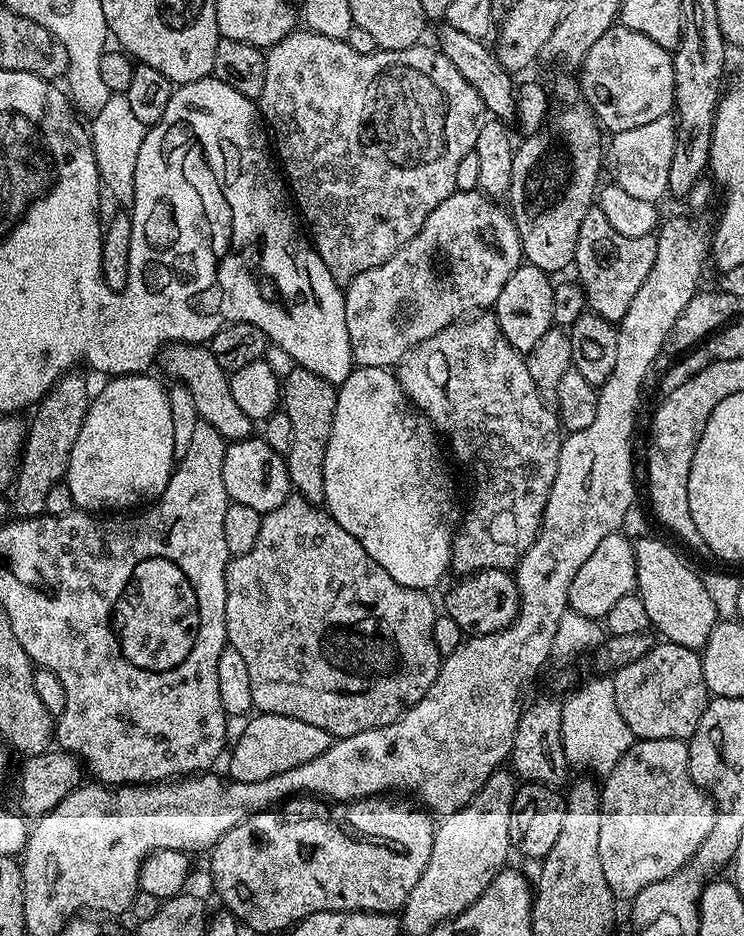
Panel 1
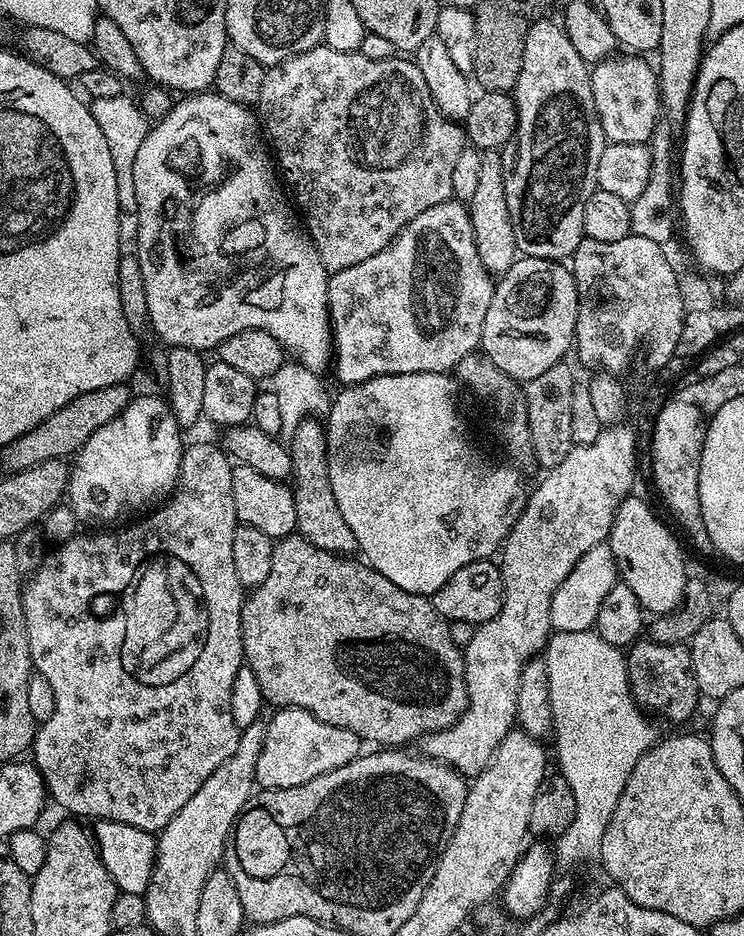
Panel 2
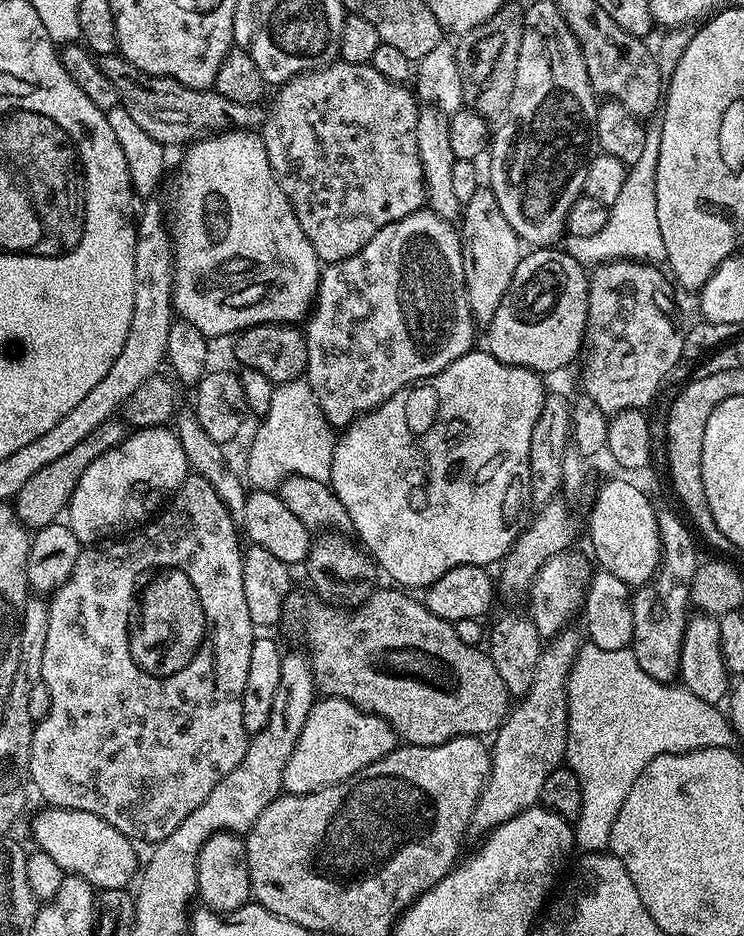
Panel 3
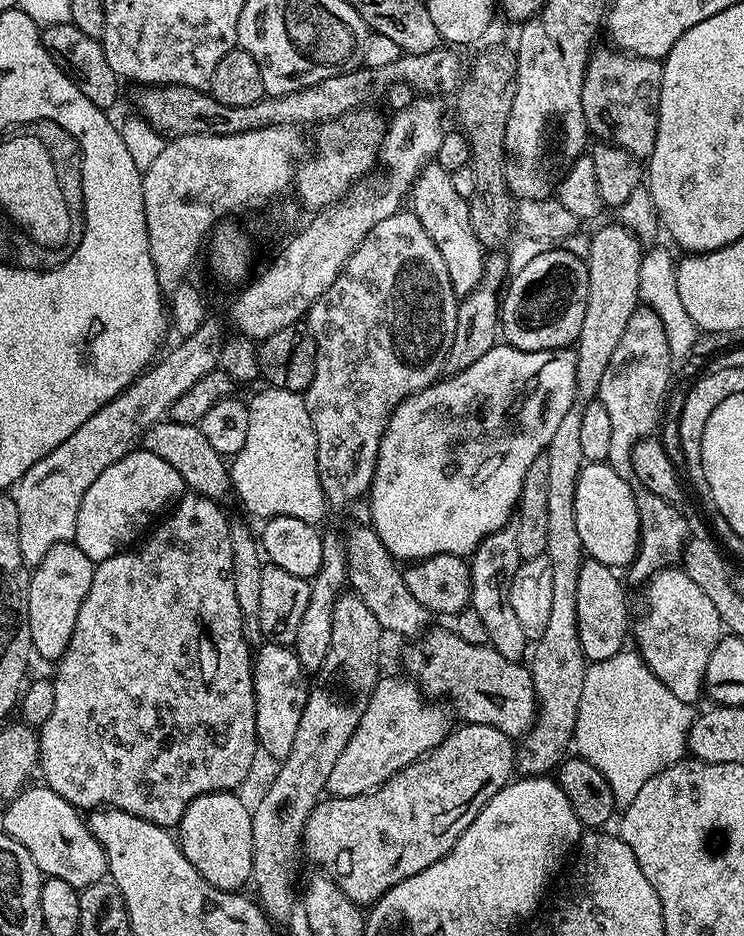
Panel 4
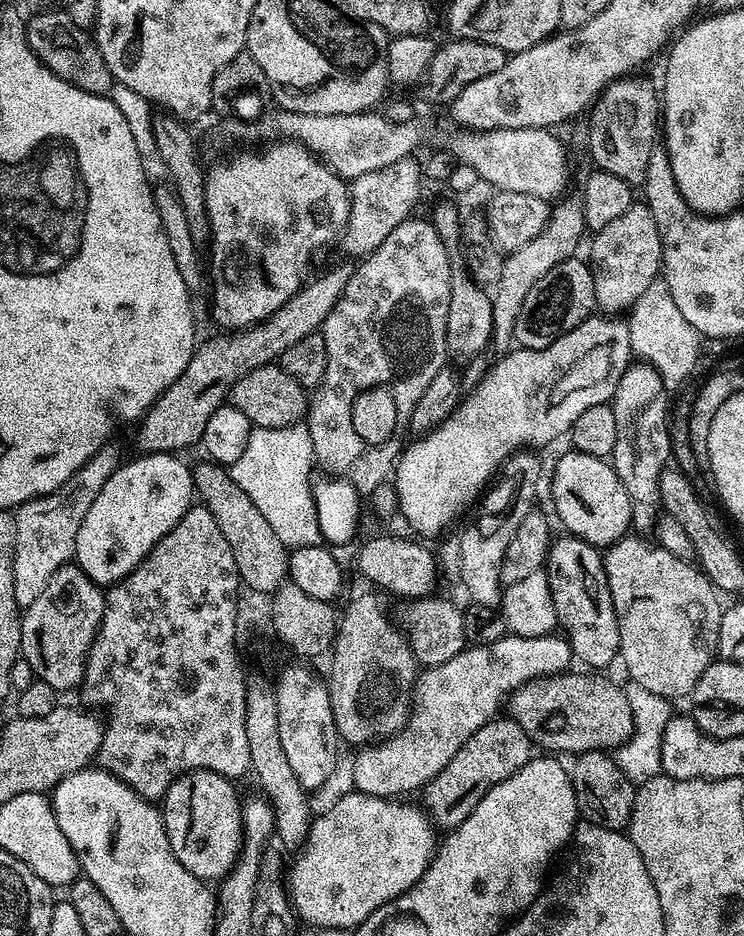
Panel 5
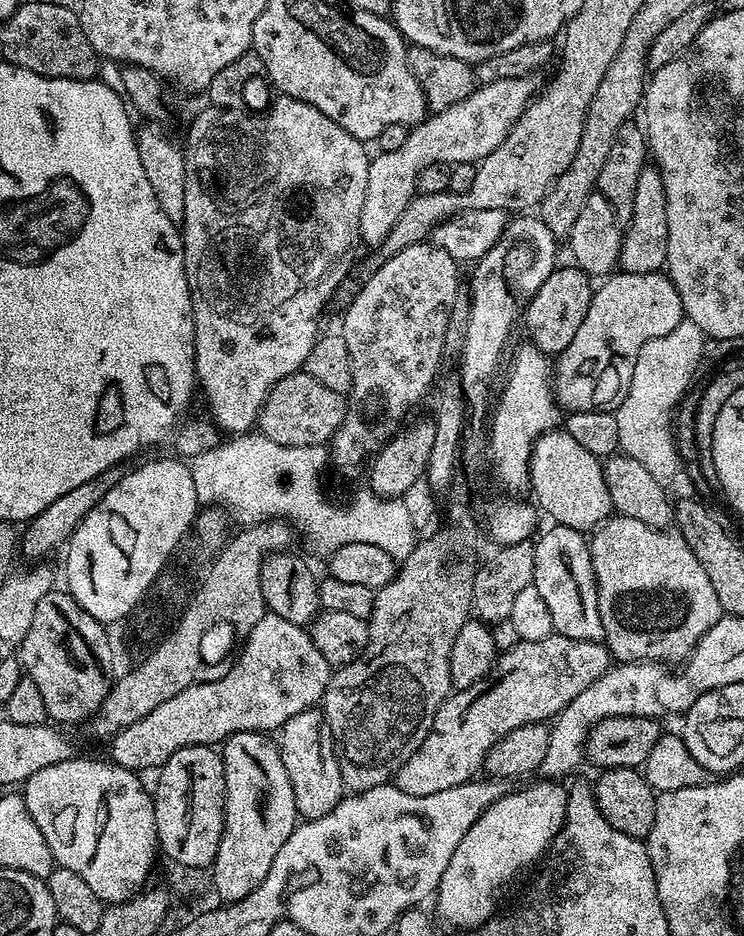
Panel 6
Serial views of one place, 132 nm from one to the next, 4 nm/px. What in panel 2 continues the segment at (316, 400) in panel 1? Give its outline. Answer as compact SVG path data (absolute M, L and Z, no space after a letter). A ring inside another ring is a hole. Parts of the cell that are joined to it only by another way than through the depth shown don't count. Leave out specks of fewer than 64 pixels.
M316 418L303 420L290 432L290 438L292 438L290 487L294 498L296 532L322 550L334 552L337 556L351 557L357 551L356 539L354 530L350 530L350 526L346 526L346 518L342 518L342 510L338 510L338 501L334 499L334 486L330 486L328 433L325 425Z

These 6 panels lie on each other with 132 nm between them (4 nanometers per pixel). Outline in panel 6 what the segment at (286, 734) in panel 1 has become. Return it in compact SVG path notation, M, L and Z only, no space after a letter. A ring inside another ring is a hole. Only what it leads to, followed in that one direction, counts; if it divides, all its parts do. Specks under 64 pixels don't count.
M555 634L542 642L521 640L510 650L499 653L492 671L485 679L471 684L469 688L453 691L441 702L434 714L432 731L422 746L418 746L418 750L397 770L394 777L396 788L402 790L402 794L425 796L438 794L438 790L450 790L450 786L458 786L473 779L483 769L486 754L503 736L510 734L510 730L527 724L548 722L559 716L565 706L574 702L574 698L578 698L586 686L606 674L609 667L610 653L603 643L571 640Z

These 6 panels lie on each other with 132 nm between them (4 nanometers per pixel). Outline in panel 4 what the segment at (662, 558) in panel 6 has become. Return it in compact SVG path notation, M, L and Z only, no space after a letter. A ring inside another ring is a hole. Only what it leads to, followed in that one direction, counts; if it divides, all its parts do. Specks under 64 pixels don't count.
M673 566L654 574L643 585L644 609L640 617L634 620L634 640L638 654L646 662L646 666L670 690L677 698L690 705L697 703L699 696L703 697L706 692L704 675L706 674L706 662L710 662L710 654L714 654L714 646L719 642L722 635L722 625L718 618L718 610L714 610L710 598L695 582L684 573L683 567Z

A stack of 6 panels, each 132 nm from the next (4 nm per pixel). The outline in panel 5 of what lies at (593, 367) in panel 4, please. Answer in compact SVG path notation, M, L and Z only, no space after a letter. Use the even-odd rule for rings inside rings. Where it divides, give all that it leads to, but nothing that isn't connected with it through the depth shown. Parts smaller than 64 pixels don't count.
M634 202L610 226L600 228L592 240L592 260L590 267L594 278L594 294L596 308L604 314L624 314L631 309L642 294L646 294L646 286L657 283L662 272L662 242L658 234L658 226L650 214L647 203Z

